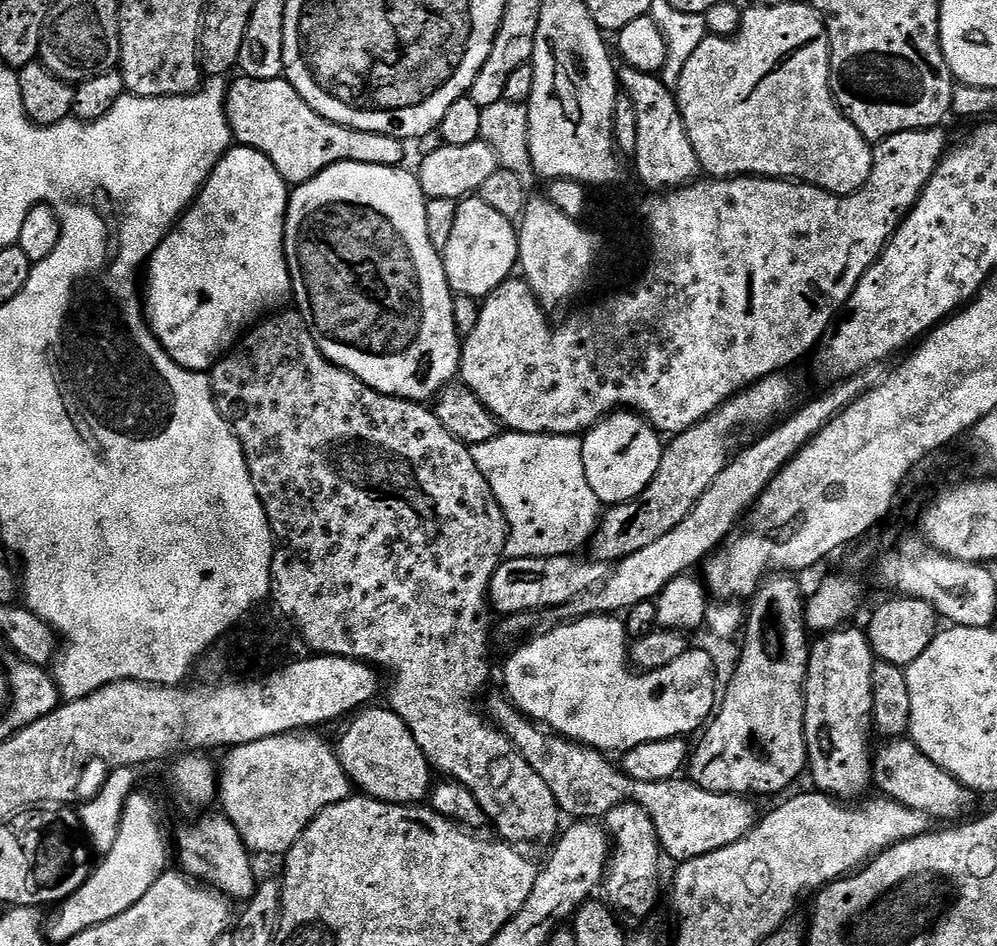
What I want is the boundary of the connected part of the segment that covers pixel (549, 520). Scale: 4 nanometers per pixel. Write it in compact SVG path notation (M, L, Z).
M505 431L494 437L490 442L471 445L472 457L478 470L490 482L490 490L494 490L494 498L498 506L502 506L502 514L508 523L508 540L504 543L504 556L509 560L514 558L542 558L543 556L571 556L577 553L580 547L587 545L596 535L596 527L600 524L602 505L600 499L590 490L590 482L586 482L586 466L582 462L583 439L580 436L539 436L538 434L522 434L521 432Z

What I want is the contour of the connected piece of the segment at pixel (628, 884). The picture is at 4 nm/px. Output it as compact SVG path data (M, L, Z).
M619 804L603 817L603 827L610 837L611 852L602 881L607 903L617 913L640 920L648 915L660 900L660 860L662 853L654 822L646 810L637 804Z

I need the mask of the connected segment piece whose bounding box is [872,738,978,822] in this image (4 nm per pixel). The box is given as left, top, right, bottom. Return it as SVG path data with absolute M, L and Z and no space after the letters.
M892 738L884 742L880 749L875 749L872 757L872 784L880 791L877 793L881 797L898 802L910 810L918 810L933 821L955 821L952 819L966 815L978 800L977 793L969 790L962 782L958 782L958 778L954 778L950 774L946 774L946 770L934 766L934 762L930 762L930 758L926 758L926 754L922 754L922 750L918 750L918 746L911 738Z

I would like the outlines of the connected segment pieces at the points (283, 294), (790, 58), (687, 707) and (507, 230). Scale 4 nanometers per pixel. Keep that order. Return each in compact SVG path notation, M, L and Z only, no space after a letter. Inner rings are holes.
M243 146L229 147L224 157L214 166L212 173L208 175L208 181L201 186L200 193L196 195L192 205L184 211L184 215L177 220L176 225L166 234L164 241L154 250L146 265L148 277L145 280L143 277L142 280L142 307L148 327L152 329L157 342L163 346L168 357L178 367L185 368L188 372L207 373L216 365L216 361L229 351L241 336L245 335L249 326L255 325L257 321L269 314L275 313L281 307L279 304L292 296L292 279L284 253L284 219L288 213L289 195L290 186L284 181L282 174L278 174L278 170L274 170L274 162L270 162L270 158L266 158L266 154Z
M782 2L778 6L762 6L757 3L753 8L744 8L740 17L740 29L736 31L735 36L729 38L727 36L709 36L704 39L702 46L698 46L698 50L694 50L694 54L690 54L690 62L686 62L686 66L682 66L682 74L678 78L678 82L674 86L676 94L676 100L680 104L680 113L682 114L682 122L686 126L686 134L690 138L690 146L694 146L694 154L698 154L698 162L701 169L709 177L712 178L731 178L734 176L771 176L774 180L794 180L797 182L803 182L805 184L812 184L816 188L821 188L827 192L832 193L833 196L849 196L851 192L856 192L864 185L866 178L870 178L870 170L872 169L872 149L873 145L867 140L866 137L861 134L857 128L855 128L851 122L849 122L844 113L841 112L840 107L836 105L836 100L832 96L830 90L830 54L832 51L828 48L828 32L824 28L824 20L819 14L816 13L815 8L811 3L804 2L804 4L788 4L788 2Z
M601 614L557 625L549 632L537 631L517 643L513 647L517 648L504 664L503 691L512 705L529 720L555 732L557 736L564 736L576 744L584 744L605 754L623 754L646 742L688 738L691 732L699 733L709 723L718 704L716 668L712 665L710 653L693 647L682 654L682 658L670 662L670 666L643 673L634 670L628 659L630 637L624 631L623 619Z
M465 198L456 206L450 242L442 250L448 284L456 296L483 298L502 286L517 271L520 238L513 221L478 198Z

